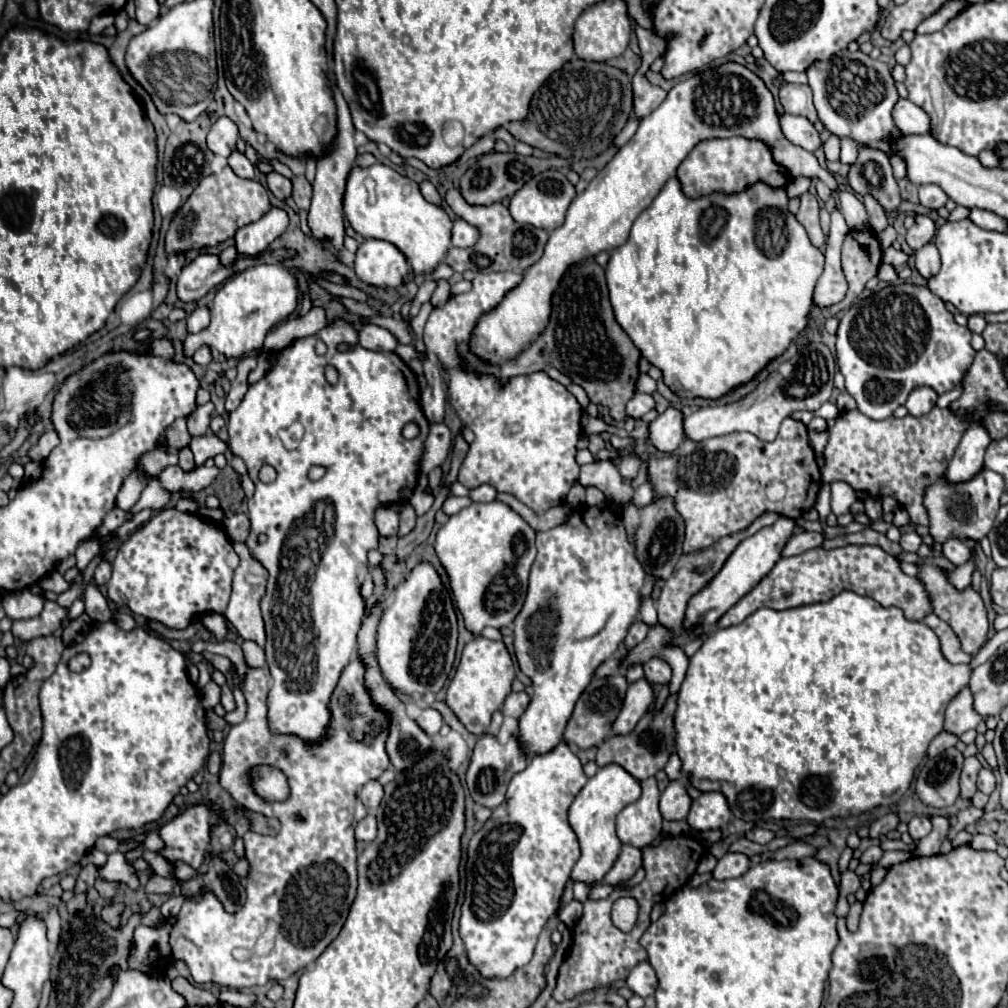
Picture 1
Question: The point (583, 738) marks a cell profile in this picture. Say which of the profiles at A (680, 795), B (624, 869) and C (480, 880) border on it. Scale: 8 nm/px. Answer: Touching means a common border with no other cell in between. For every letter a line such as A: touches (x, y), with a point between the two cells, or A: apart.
A: apart
B: apart
C: touches (567, 744)

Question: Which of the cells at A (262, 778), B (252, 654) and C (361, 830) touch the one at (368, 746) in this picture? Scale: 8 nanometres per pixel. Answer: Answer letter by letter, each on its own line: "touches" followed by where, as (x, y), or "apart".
A: touches (260, 796)
B: touches (256, 668)
C: touches (354, 832)

